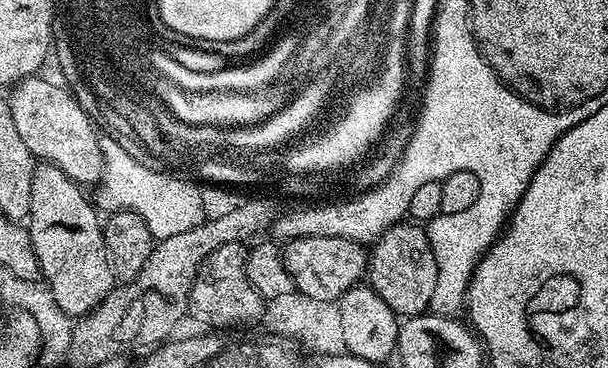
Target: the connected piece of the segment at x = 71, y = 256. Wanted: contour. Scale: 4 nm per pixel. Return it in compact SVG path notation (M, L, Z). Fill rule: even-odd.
M50 164L36 165L33 172L33 192L29 215L31 246L39 261L38 269L42 281L47 283L57 304L75 320L98 308L117 285L115 273L111 268L110 256L107 254L106 242L103 239L102 228L96 223L92 199L88 195L83 195L81 191L83 190L80 184L67 176L61 168Z

